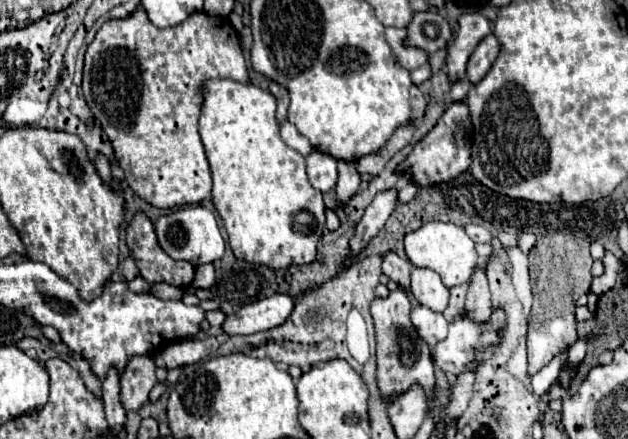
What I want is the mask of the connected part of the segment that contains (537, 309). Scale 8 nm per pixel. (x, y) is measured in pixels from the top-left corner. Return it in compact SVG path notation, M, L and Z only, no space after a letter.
M571 233L563 235L545 235L529 251L529 271L533 301L529 313L529 335L527 335L527 353L529 353L529 375L545 367L553 355L577 341L575 329L575 301L579 293L589 293L591 285L591 255L589 243L577 241Z

